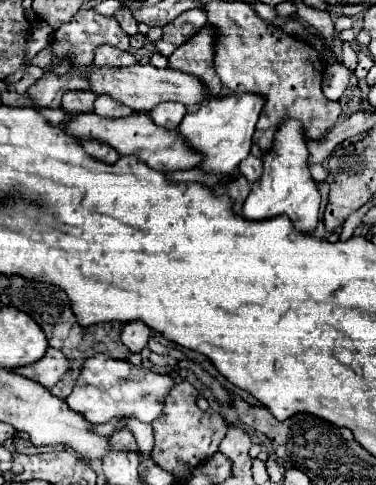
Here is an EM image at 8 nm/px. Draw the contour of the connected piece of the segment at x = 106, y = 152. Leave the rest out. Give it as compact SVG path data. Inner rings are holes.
M86 139L86 141L82 143L82 147L88 149L88 153L90 153L92 157L96 157L96 159L100 159L100 161L104 161L104 163L114 163L114 161L120 157L110 145L100 143L100 141L94 141L94 139Z

